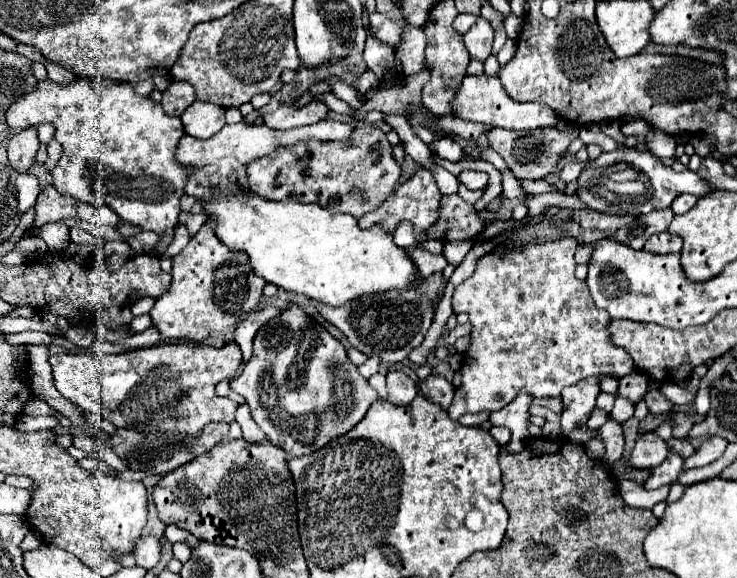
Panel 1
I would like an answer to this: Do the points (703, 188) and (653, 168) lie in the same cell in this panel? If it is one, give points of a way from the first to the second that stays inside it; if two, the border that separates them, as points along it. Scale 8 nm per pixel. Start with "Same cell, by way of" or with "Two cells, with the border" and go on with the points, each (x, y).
Same cell, by way of (678, 180)

